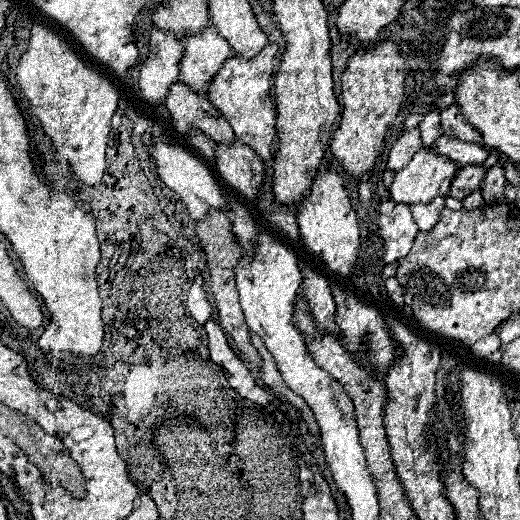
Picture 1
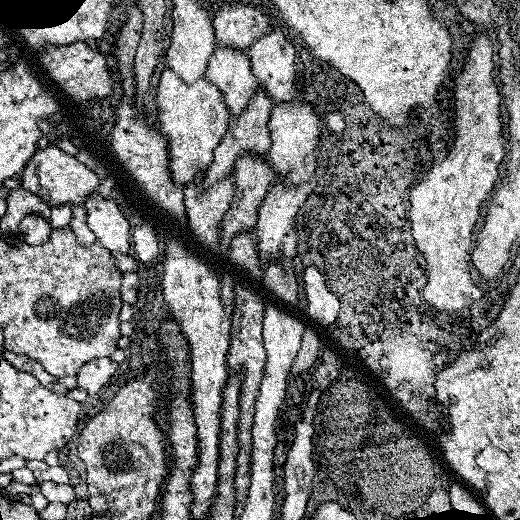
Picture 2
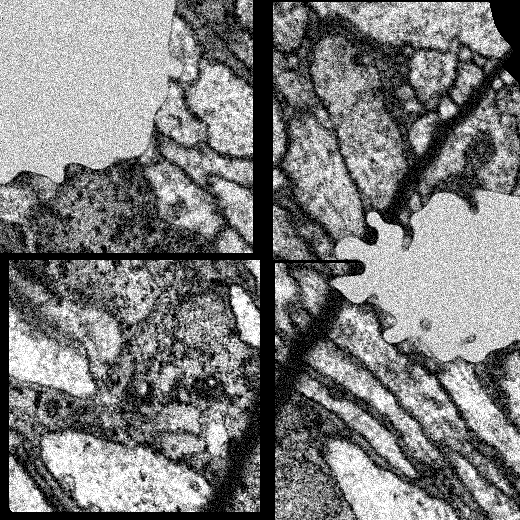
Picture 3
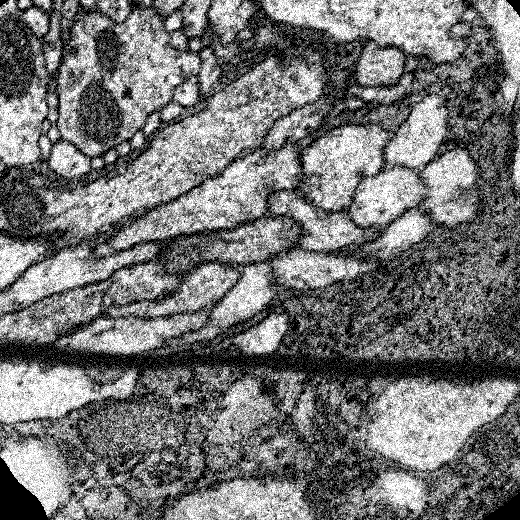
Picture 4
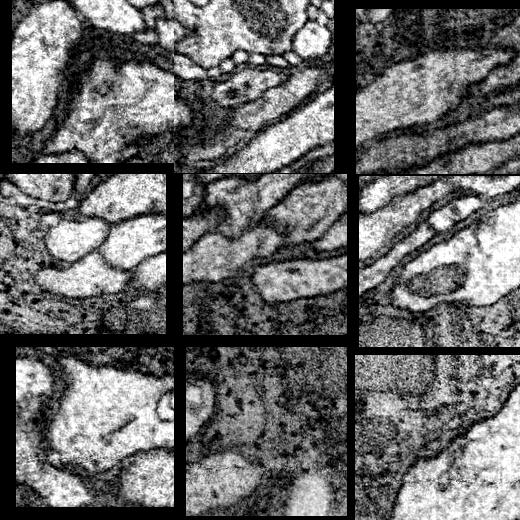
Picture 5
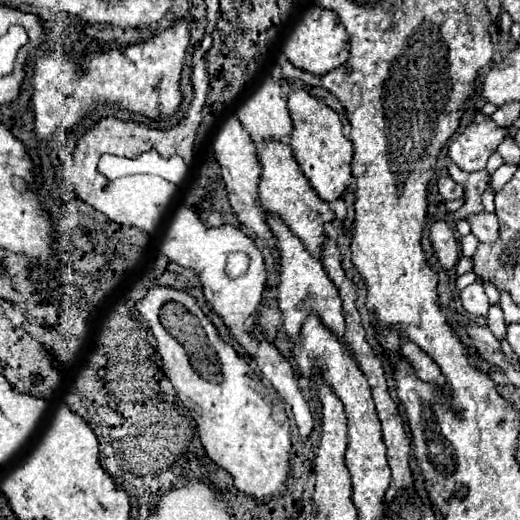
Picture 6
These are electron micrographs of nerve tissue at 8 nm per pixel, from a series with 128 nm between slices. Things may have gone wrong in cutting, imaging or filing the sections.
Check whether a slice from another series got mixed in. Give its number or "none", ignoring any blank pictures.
none

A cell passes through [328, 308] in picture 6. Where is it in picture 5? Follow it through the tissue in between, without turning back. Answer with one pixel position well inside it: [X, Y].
[214, 256]

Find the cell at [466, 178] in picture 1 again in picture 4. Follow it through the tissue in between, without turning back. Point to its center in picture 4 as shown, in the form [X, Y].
[193, 13]

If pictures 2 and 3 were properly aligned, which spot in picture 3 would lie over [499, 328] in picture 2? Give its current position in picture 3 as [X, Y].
[118, 459]

